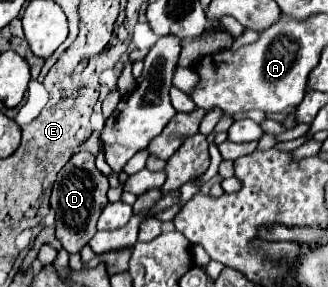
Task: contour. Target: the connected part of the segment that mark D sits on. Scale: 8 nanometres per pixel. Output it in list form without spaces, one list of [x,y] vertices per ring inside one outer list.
[[[76,153],[66,165],[64,169],[58,173],[58,181],[54,183],[54,189],[52,189],[52,197],[50,197],[50,205],[56,213],[56,237],[58,241],[62,243],[62,247],[68,251],[68,253],[80,253],[80,249],[94,237],[96,233],[96,221],[104,209],[104,205],[108,203],[108,193],[110,185],[108,185],[108,179],[96,169],[94,165],[94,155],[92,153]]]

